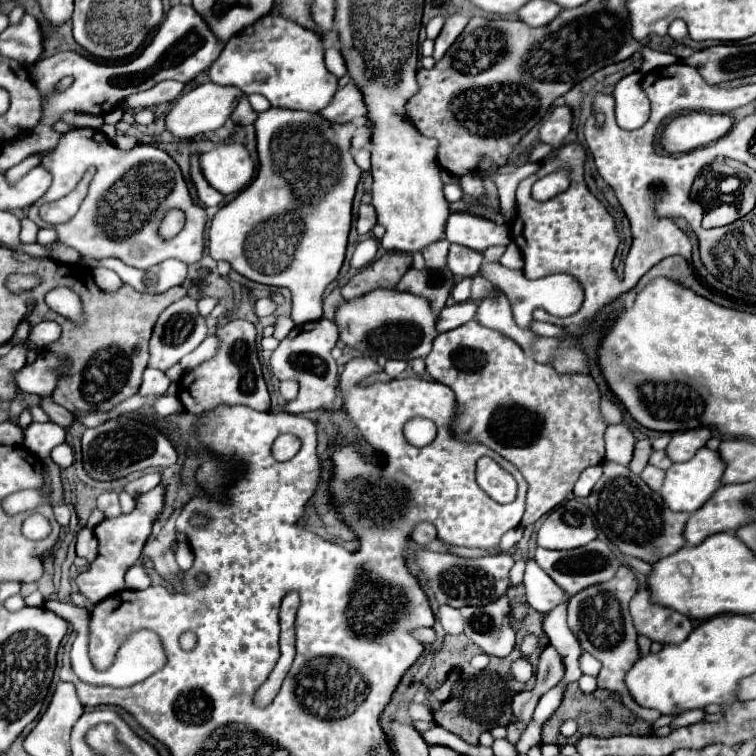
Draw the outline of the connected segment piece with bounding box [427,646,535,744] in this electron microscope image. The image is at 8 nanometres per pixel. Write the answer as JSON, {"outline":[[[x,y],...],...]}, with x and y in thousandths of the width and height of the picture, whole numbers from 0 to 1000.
{"outline":[[[681,854],[681,860],[671,870],[649,870],[649,876],[642,886],[623,892],[623,878],[615,870],[599,868],[599,865],[591,865],[591,862],[581,862],[573,873],[573,889],[565,894],[565,905],[583,907],[583,902],[589,902],[599,886],[604,889],[604,899],[599,905],[597,923],[591,929],[583,929],[575,937],[575,942],[573,942],[575,955],[581,960],[586,960],[589,966],[604,971],[607,976],[612,976],[620,984],[631,984],[634,971],[642,968],[642,966],[649,966],[655,960],[671,960],[671,958],[681,955],[681,947],[676,942],[679,921],[684,915],[702,913],[708,907],[708,897],[702,897],[700,902],[684,902],[679,897],[673,881],[684,870],[689,870],[689,865]]]}

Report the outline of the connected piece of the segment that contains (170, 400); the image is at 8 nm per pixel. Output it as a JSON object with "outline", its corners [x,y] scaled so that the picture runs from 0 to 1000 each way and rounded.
{"outline":[[[218,522],[205,532],[205,548],[210,554],[234,548],[237,542],[242,545],[245,540],[234,522]]]}

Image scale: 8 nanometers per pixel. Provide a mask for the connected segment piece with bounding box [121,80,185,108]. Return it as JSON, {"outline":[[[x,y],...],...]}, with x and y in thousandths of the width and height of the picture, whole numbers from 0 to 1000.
{"outline":[[[218,106],[218,108],[210,108],[205,111],[202,116],[187,122],[187,124],[179,124],[179,127],[171,127],[171,132],[165,132],[160,138],[160,143],[165,140],[176,140],[176,143],[200,143],[200,140],[208,140],[208,138],[218,138],[218,135],[231,135],[239,122],[242,122],[245,111],[242,108],[231,108],[231,106]]]}

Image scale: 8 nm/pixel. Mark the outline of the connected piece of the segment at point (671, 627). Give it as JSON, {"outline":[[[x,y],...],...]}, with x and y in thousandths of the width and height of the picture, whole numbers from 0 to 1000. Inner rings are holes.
{"outline":[[[856,778],[837,788],[832,807],[843,836],[858,841],[864,849],[901,852],[917,833],[917,823],[909,815],[901,815],[874,799],[864,799]]]}

